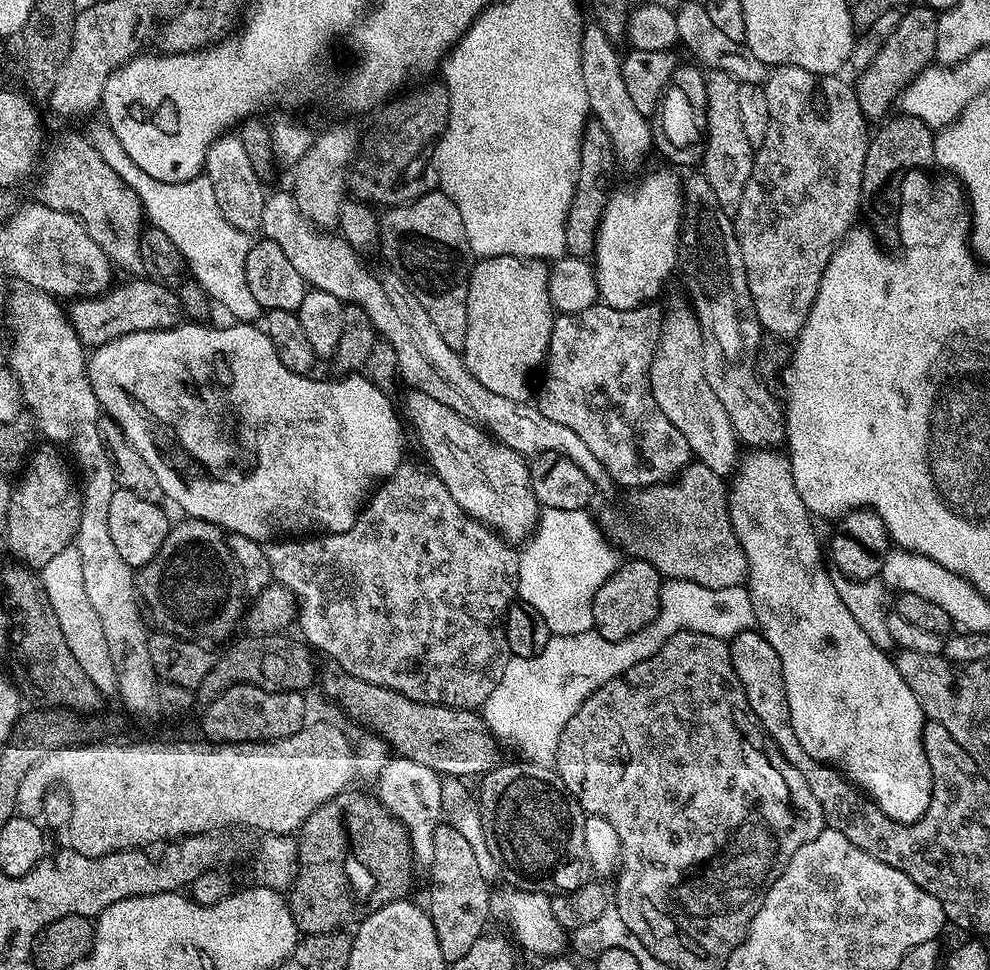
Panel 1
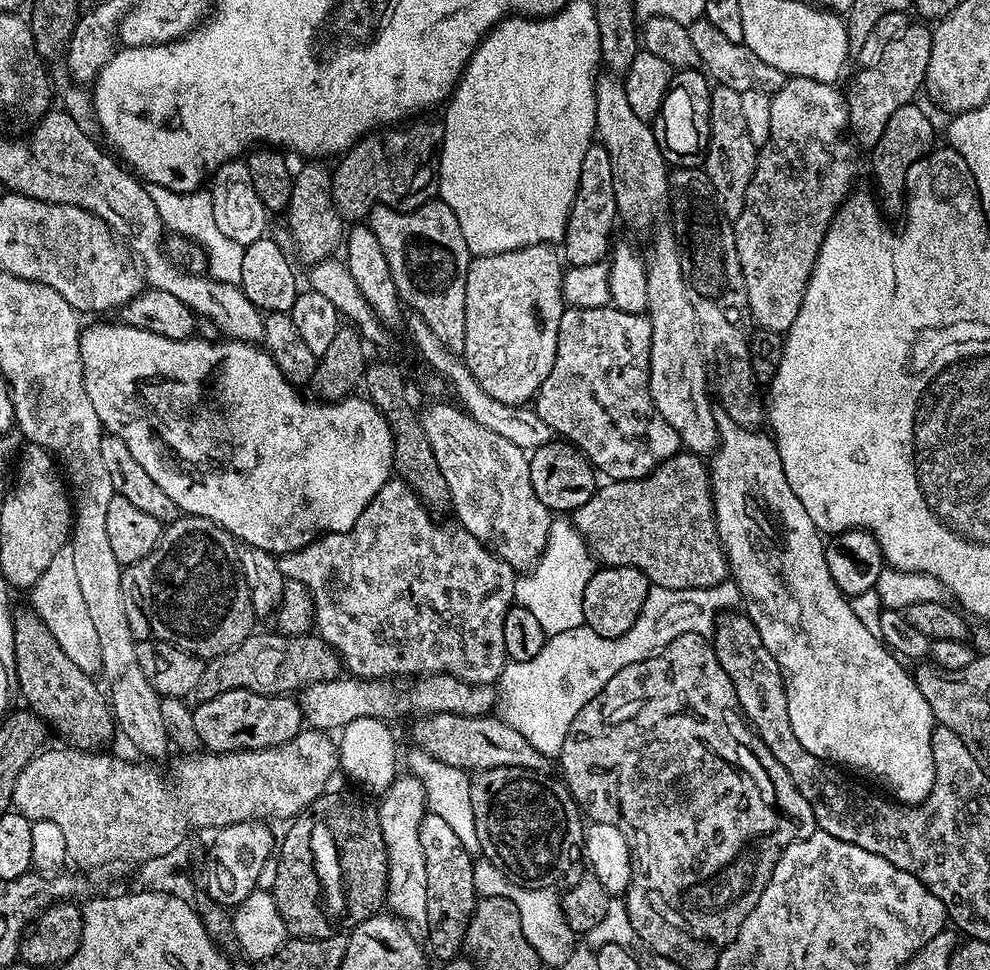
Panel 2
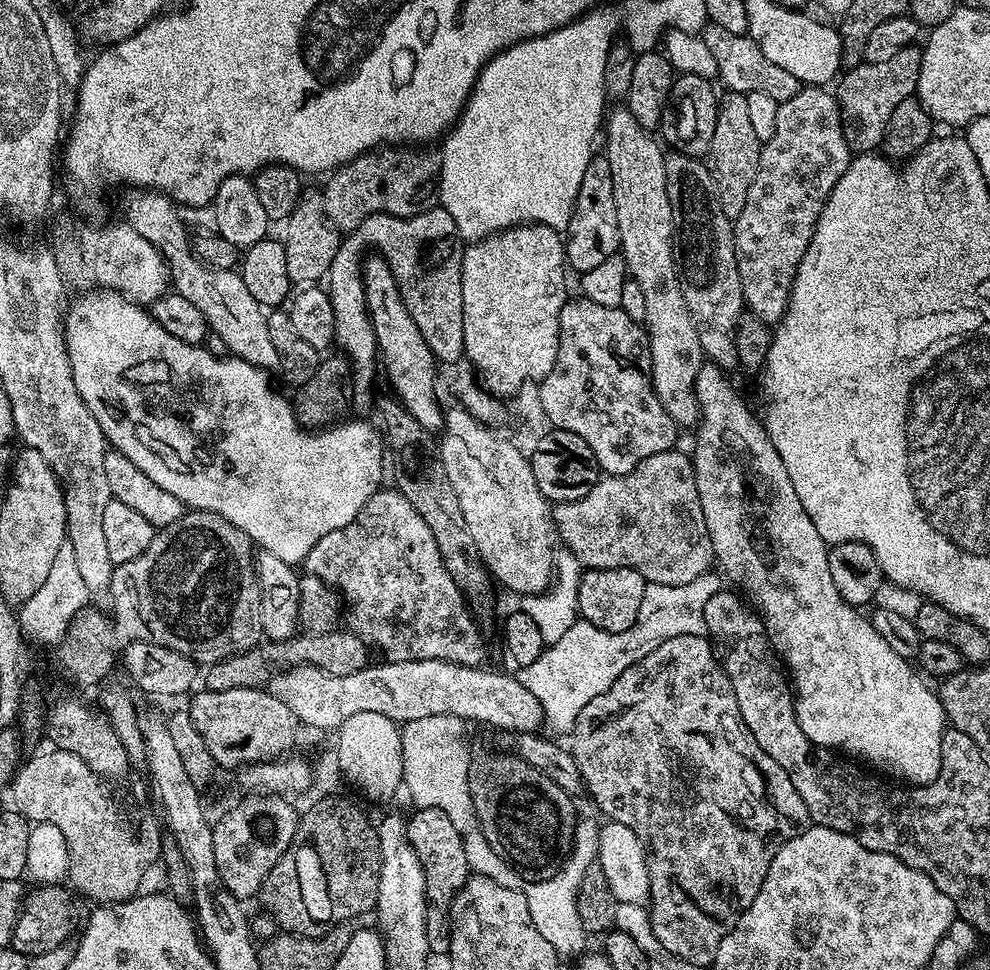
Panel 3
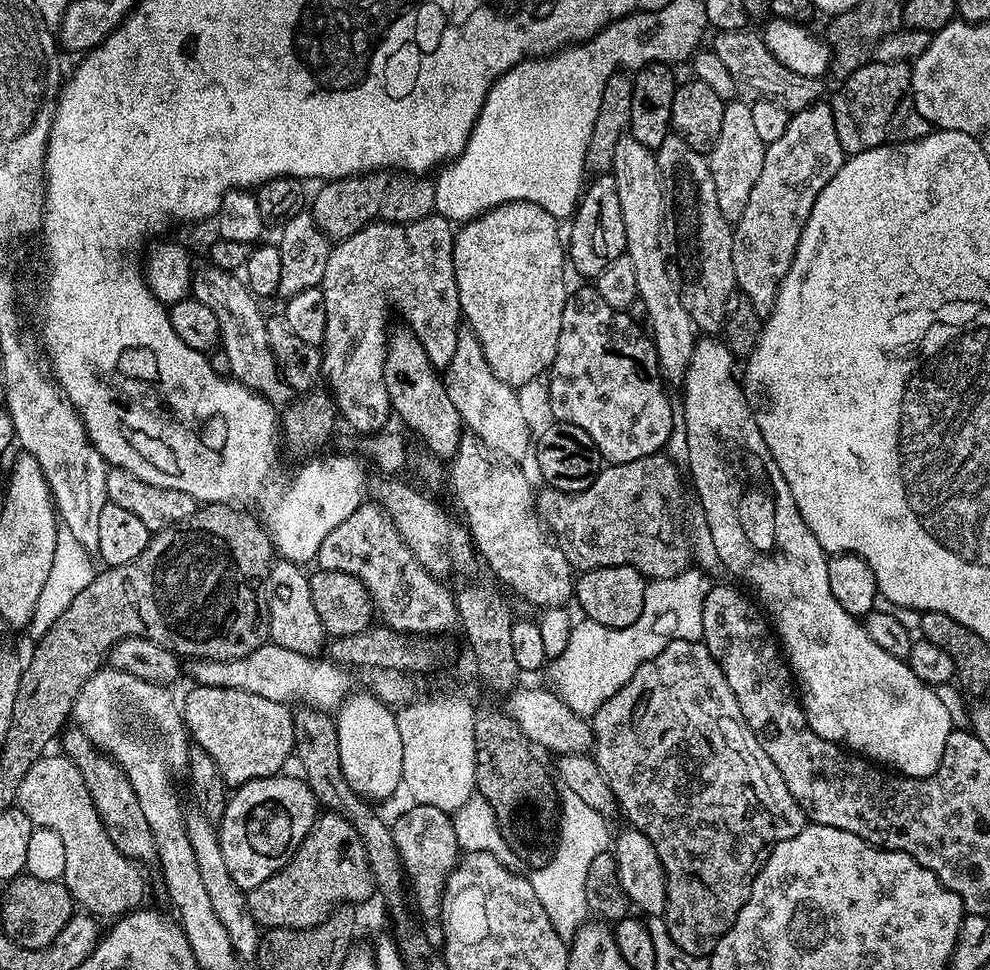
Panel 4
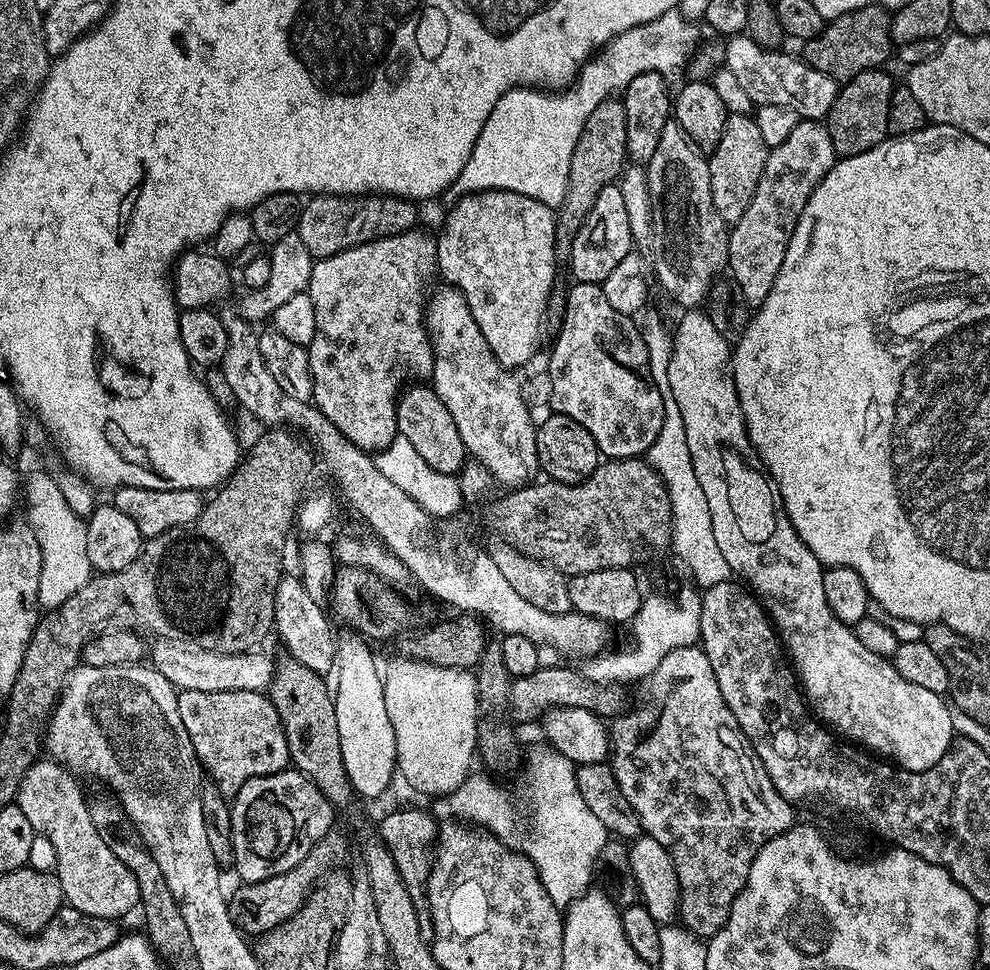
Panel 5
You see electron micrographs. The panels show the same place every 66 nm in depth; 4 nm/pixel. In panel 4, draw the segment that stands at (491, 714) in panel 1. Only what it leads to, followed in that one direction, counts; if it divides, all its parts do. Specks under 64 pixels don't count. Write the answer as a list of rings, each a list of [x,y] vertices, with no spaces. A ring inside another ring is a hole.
[[[692,566],[674,578],[645,583],[642,614],[630,626],[607,628],[587,618],[581,619],[581,624],[573,623],[566,648],[547,665],[547,683],[568,709],[578,716],[591,717],[606,698],[630,682],[638,666],[657,656],[671,640],[703,641],[702,606],[712,585],[709,573]]]

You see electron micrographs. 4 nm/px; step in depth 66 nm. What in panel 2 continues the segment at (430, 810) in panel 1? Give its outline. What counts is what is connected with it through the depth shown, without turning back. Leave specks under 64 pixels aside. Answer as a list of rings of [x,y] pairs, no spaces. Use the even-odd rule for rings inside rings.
[[[411,774],[397,775],[396,780],[379,797],[378,811],[382,836],[388,851],[388,895],[386,908],[393,916],[399,916],[417,933],[428,931],[426,918],[426,854],[422,852],[420,827],[426,814],[428,799],[422,782]]]

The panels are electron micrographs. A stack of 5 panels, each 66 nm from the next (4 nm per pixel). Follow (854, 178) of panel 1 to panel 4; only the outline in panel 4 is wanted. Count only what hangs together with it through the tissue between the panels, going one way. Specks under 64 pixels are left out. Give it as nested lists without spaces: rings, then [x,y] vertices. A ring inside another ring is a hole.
[[[817,102],[800,112],[791,113],[782,138],[765,147],[762,174],[758,174],[758,182],[754,182],[754,190],[750,190],[750,202],[746,202],[746,210],[742,210],[742,218],[734,221],[732,230],[736,287],[739,295],[748,299],[760,317],[766,318],[774,310],[780,283],[786,278],[790,262],[794,262],[796,257],[798,238],[802,238],[806,218],[810,218],[810,210],[818,194],[822,194],[826,182],[838,174],[845,159],[842,142],[838,142],[838,130],[834,130],[832,105],[828,102]]]

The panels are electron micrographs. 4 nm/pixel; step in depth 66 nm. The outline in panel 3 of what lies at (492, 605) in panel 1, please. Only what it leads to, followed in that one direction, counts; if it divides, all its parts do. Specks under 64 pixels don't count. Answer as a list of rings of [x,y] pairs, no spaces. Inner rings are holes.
[[[384,486],[379,492],[375,492],[373,496],[366,502],[366,506],[362,506],[362,510],[350,523],[342,526],[338,530],[330,530],[322,538],[318,538],[316,543],[307,549],[308,553],[304,556],[303,571],[310,576],[317,576],[326,582],[335,590],[346,609],[346,628],[358,638],[365,641],[369,649],[381,652],[383,659],[388,662],[406,662],[407,660],[449,660],[455,664],[465,664],[471,668],[483,665],[484,661],[484,636],[480,633],[478,625],[472,621],[474,615],[473,609],[469,607],[464,599],[464,594],[454,582],[454,578],[450,574],[450,570],[444,565],[444,559],[438,548],[438,542],[434,538],[434,534],[430,530],[430,526],[426,526],[426,522],[422,518],[422,514],[418,514],[418,510],[414,510],[414,506],[410,506],[410,502],[406,502],[406,498],[395,487]]]

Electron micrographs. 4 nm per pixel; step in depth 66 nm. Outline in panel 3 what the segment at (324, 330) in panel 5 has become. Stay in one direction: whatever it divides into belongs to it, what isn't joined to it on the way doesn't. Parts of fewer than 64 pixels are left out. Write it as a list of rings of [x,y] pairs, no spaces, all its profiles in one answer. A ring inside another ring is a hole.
[[[429,206],[416,216],[391,216],[385,212],[370,214],[366,222],[341,239],[340,249],[338,254],[334,254],[334,262],[330,262],[326,277],[326,291],[334,308],[334,344],[348,357],[350,396],[355,407],[357,404],[360,408],[371,402],[372,375],[378,372],[376,335],[368,320],[368,305],[364,303],[362,257],[369,249],[383,256],[390,266],[406,310],[410,310],[437,361],[456,364],[465,359],[462,334],[462,258],[465,245],[456,235],[454,218],[450,218],[442,206]]]

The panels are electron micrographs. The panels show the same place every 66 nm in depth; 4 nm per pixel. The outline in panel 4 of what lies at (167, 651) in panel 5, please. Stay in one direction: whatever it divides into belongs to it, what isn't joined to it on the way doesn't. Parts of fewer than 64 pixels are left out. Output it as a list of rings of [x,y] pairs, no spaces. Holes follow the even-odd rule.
[[[274,643],[262,645],[258,650],[246,654],[242,658],[233,660],[198,660],[193,659],[192,676],[199,686],[218,686],[219,688],[233,688],[234,690],[246,690],[250,694],[258,694],[262,698],[270,698],[270,702],[291,705],[292,700],[300,706],[316,708],[320,712],[335,713],[353,691],[352,680],[341,665],[328,658],[315,658],[303,656],[294,650],[286,650]]]

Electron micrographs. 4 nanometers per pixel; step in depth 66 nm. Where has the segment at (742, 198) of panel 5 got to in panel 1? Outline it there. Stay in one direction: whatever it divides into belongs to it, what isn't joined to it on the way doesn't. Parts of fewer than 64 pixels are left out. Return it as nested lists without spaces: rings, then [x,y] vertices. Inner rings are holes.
[[[709,71],[704,77],[706,82],[706,130],[708,131],[707,136],[704,137],[704,159],[702,161],[702,174],[710,182],[710,186],[714,188],[714,198],[718,198],[720,208],[723,212],[732,214],[735,213],[736,207],[742,202],[742,190],[746,190],[746,182],[750,178],[752,173],[752,161],[754,159],[754,149],[750,146],[750,142],[746,139],[746,133],[742,127],[742,117],[740,113],[740,107],[738,106],[738,90],[740,85],[734,78],[730,78],[730,74],[722,74],[721,72]]]

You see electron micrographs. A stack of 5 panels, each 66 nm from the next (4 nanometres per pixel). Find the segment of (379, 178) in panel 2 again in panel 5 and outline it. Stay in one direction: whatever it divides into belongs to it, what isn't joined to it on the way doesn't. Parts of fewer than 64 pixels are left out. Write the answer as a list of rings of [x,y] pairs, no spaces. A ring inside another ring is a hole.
[[[316,194],[300,210],[298,235],[314,258],[333,256],[347,248],[365,244],[378,238],[411,232],[417,227],[417,205],[411,200],[387,194],[361,194],[359,196],[334,196]]]

